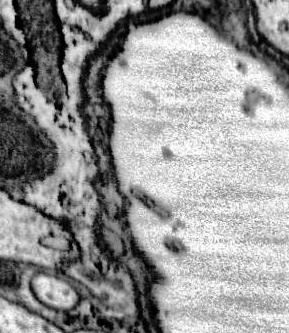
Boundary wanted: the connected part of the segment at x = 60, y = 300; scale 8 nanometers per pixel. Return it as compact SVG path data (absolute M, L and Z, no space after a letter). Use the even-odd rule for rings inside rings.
M37 273L33 277L33 291L41 303L57 311L71 311L79 301L79 293L69 285L67 279L61 279L57 273Z

